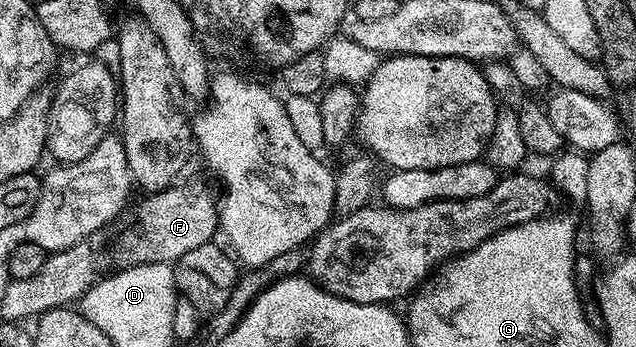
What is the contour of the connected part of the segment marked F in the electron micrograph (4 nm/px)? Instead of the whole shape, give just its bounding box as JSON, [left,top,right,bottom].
[115,179,220,269]

